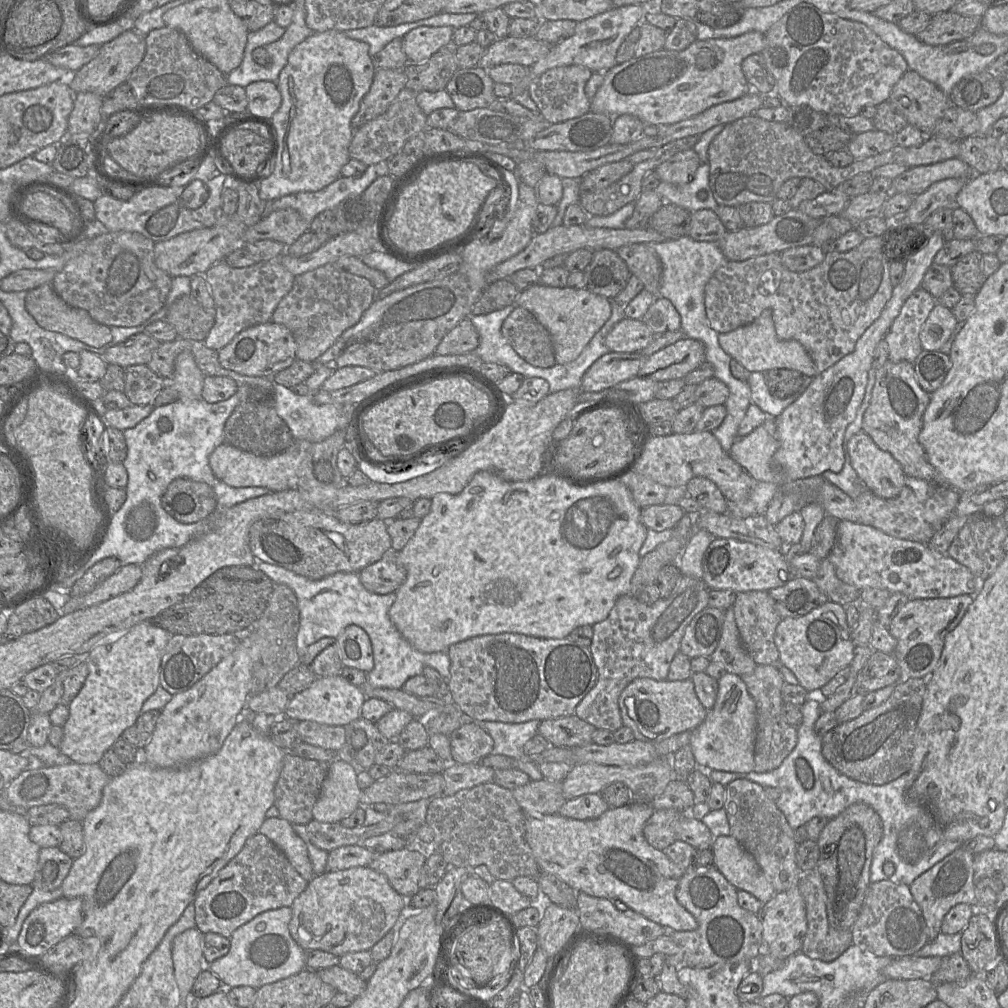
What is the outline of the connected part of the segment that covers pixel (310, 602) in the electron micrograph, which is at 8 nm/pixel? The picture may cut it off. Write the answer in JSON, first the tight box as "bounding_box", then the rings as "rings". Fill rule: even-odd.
{"bounding_box":[255,560,450,689],"rings":[[[256,560],[256,565],[255,565],[259,570],[261,570],[262,572],[264,572],[271,580],[273,580],[273,582],[275,584],[284,584],[287,585],[289,588],[291,588],[298,600],[298,606],[299,606],[299,610],[300,610],[300,627],[298,630],[298,634],[297,634],[297,653],[300,657],[300,661],[301,661],[301,657],[303,657],[307,651],[307,648],[317,642],[318,640],[324,638],[324,637],[331,637],[331,638],[337,638],[340,633],[348,626],[350,625],[357,625],[360,626],[361,628],[363,628],[367,634],[370,637],[370,641],[372,644],[372,649],[373,649],[373,656],[374,656],[374,668],[367,673],[367,684],[366,686],[370,687],[370,688],[391,688],[391,689],[401,689],[403,687],[403,685],[405,684],[405,682],[414,676],[420,675],[423,673],[423,669],[425,666],[429,666],[432,667],[434,669],[436,669],[439,674],[443,677],[443,679],[447,682],[449,682],[450,679],[450,658],[449,655],[447,653],[447,651],[440,651],[440,652],[433,652],[433,653],[423,653],[418,651],[417,649],[415,649],[414,647],[412,647],[401,635],[401,633],[397,630],[397,628],[395,627],[395,625],[392,623],[392,621],[390,620],[389,617],[389,609],[390,607],[393,605],[393,603],[396,600],[396,593],[388,593],[388,594],[375,594],[372,592],[369,592],[368,590],[366,590],[364,588],[364,586],[362,585],[361,581],[360,581],[360,577],[359,577],[359,573],[358,572],[337,572],[333,575],[324,577],[322,579],[319,580],[312,580],[309,579],[305,576],[299,575],[291,570],[288,570],[286,568],[283,568],[281,566],[277,566],[277,565],[273,565],[273,564],[269,564],[267,562],[263,562],[263,561],[257,561]]]}

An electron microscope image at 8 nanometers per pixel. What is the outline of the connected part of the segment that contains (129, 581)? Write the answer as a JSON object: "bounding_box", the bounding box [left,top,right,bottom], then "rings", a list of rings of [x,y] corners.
{"bounding_box":[61,564,142,614],"rings":[[[142,564],[122,565],[91,592],[81,596],[70,597],[63,606],[61,614],[69,614],[128,592],[138,584],[141,577]]]}

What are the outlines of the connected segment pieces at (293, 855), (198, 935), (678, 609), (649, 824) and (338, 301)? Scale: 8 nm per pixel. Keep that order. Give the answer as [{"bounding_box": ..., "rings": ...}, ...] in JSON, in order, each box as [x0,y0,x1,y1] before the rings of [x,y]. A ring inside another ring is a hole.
[{"bounding_box":[259,817,314,881],"rings":[[[281,817],[266,818],[259,832],[268,837],[284,853],[305,880],[310,881],[314,877],[307,846],[293,830],[290,822]]]},{"bounding_box":[172,927,204,998],"rings":[[[196,927],[178,934],[172,942],[174,976],[179,988],[180,998],[186,998],[203,969],[204,934]]]},{"bounding_box":[575,576,710,732],"rings":[[[681,576],[679,582],[666,599],[659,599],[652,605],[646,605],[632,595],[623,595],[616,601],[607,618],[592,625],[593,637],[589,647],[598,672],[596,685],[586,694],[575,708],[575,714],[597,729],[615,732],[623,726],[619,709],[619,697],[622,691],[636,678],[651,678],[657,681],[667,679],[670,664],[680,652],[680,642],[691,620],[708,607],[710,589],[703,579]]]},{"bounding_box":[643,809,684,851],"rings":[[[675,809],[655,810],[646,821],[643,833],[647,842],[663,851],[677,840],[677,824],[684,813]]]},{"bounding_box":[272,263,376,362],"rings":[[[327,263],[314,270],[295,276],[292,289],[281,299],[272,315],[272,321],[287,327],[297,344],[296,359],[313,362],[322,355],[349,327],[355,325],[376,299],[376,289],[364,277],[338,270]]]}]

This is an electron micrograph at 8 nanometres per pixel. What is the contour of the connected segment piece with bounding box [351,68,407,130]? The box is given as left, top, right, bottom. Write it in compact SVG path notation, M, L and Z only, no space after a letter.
M376 69L369 91L360 101L357 113L351 119L356 130L383 114L406 86L404 69Z

